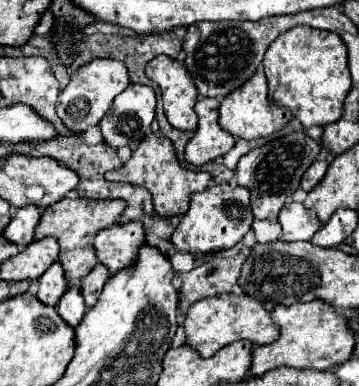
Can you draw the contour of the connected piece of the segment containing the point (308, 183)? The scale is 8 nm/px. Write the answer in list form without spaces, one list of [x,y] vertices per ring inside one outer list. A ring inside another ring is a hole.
[[[315,160],[315,162],[309,166],[309,170],[303,174],[301,188],[303,188],[305,192],[311,192],[311,190],[323,180],[323,176],[325,176],[325,172],[327,172],[327,166],[329,166],[329,162],[319,162],[319,160]]]

